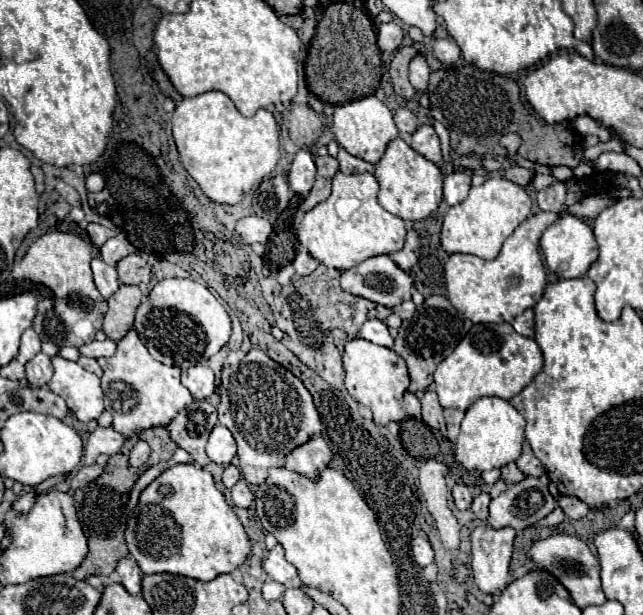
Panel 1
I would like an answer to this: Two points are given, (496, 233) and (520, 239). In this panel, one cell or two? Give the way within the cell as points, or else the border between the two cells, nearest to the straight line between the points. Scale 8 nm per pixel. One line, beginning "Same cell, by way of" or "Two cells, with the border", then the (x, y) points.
Two cells, with the border (450, 255), (461, 253), (476, 255), (476, 257), (485, 260), (496, 259), (502, 250), (504, 241), (531, 214)

